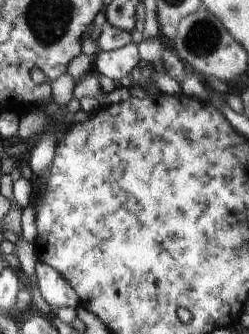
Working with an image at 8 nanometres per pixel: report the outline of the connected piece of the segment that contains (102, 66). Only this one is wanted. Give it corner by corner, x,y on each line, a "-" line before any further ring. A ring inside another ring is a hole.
132,42
111,52
98,51
97,55
94,71
98,75
110,77
117,84
124,75
132,73
132,69
143,64
138,56
138,46

